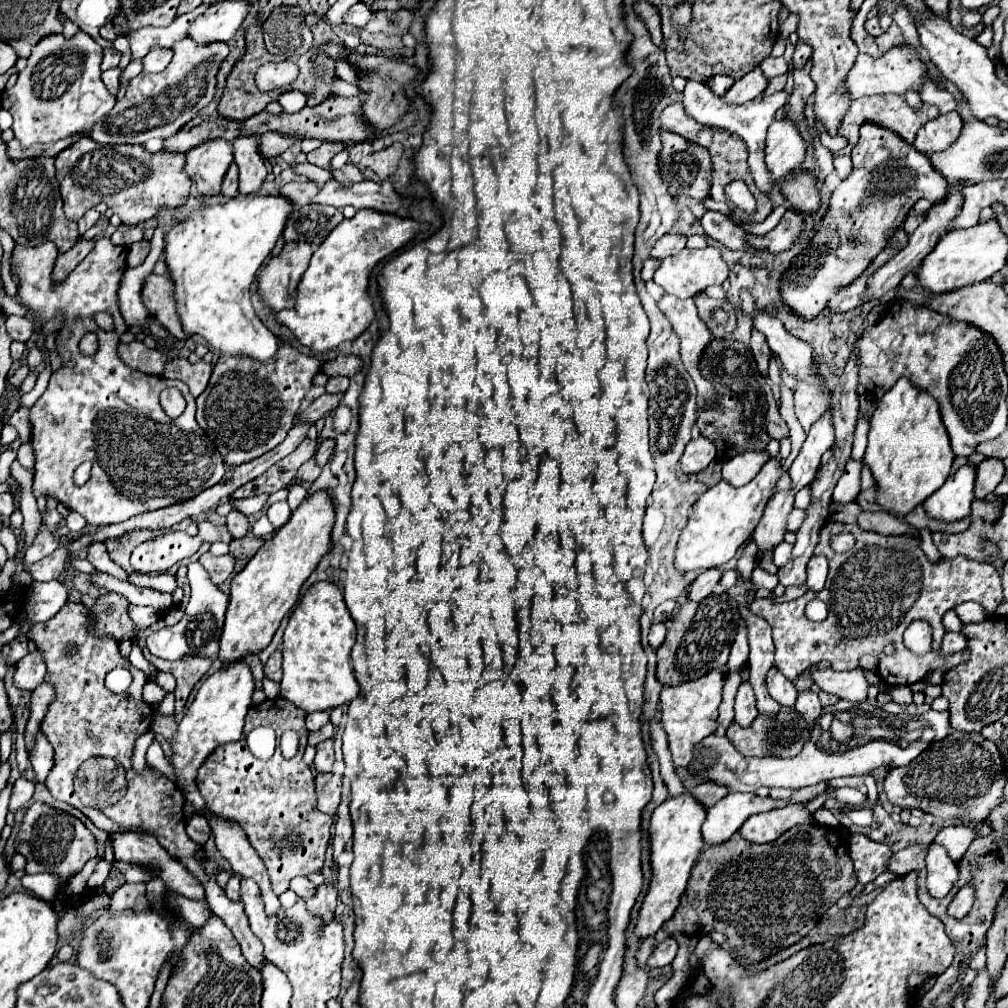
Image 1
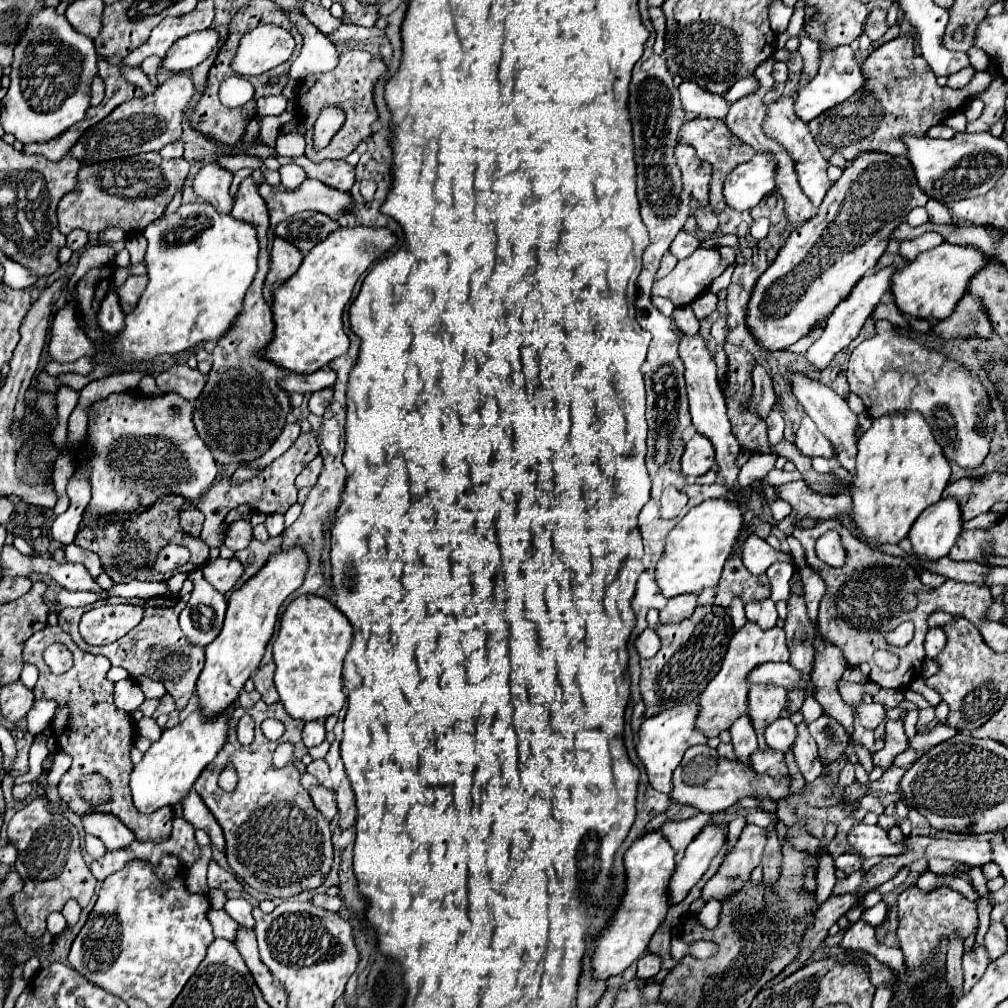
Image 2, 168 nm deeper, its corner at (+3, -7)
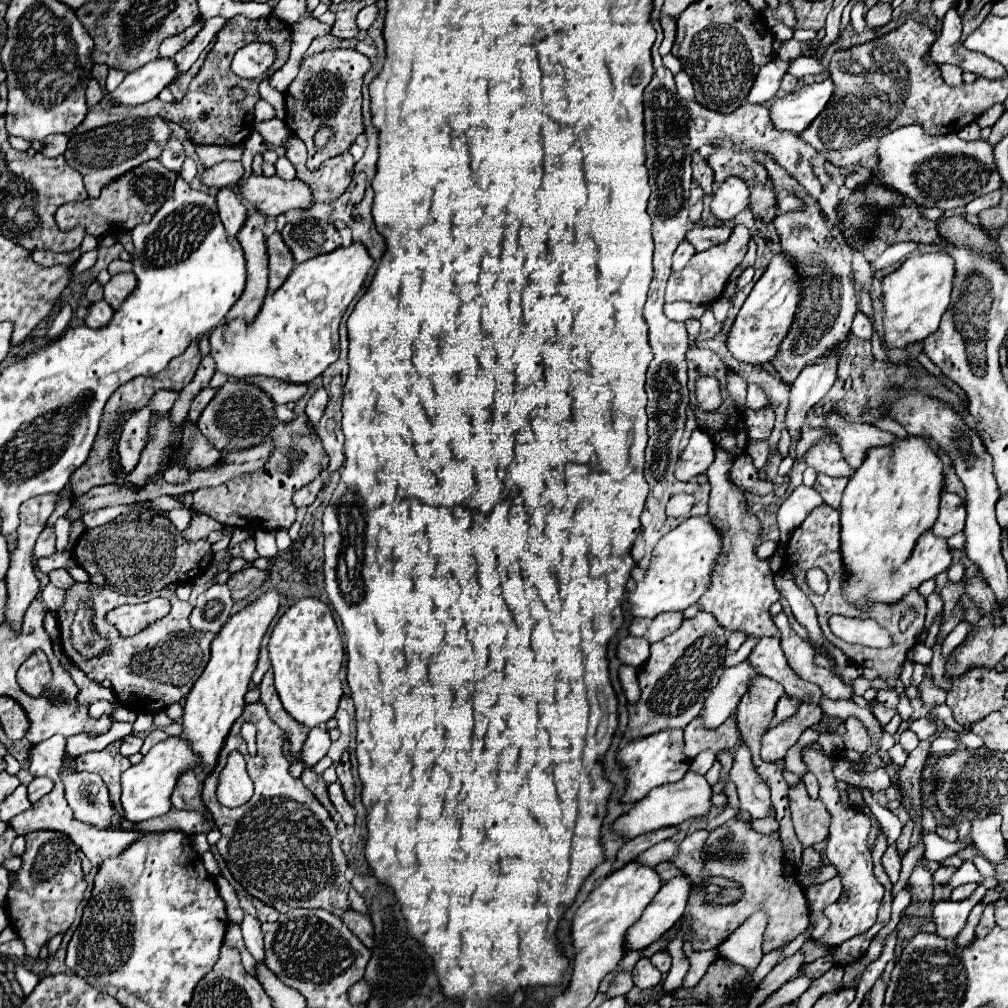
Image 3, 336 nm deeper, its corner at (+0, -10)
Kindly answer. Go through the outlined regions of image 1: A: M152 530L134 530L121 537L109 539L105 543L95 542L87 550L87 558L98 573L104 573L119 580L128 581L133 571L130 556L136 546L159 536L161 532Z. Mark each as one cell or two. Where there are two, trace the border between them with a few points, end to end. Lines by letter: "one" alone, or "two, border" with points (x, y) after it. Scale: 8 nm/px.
A: two, border (105, 543), (106, 552), (110, 558), (129, 573)

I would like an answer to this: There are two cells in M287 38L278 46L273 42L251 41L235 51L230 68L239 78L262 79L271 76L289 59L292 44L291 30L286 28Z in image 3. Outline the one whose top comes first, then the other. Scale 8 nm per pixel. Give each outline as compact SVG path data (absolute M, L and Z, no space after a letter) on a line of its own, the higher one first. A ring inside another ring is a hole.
M286 28L287 38L286 40L278 46L275 46L275 50L277 50L277 58L275 58L275 62L273 62L272 66L267 70L266 75L271 76L276 72L279 68L284 66L284 64L289 59L289 55L291 53L290 46L292 44L291 39L291 30L290 28Z
M251 41L235 51L230 68L239 78L262 79L277 58L273 42Z

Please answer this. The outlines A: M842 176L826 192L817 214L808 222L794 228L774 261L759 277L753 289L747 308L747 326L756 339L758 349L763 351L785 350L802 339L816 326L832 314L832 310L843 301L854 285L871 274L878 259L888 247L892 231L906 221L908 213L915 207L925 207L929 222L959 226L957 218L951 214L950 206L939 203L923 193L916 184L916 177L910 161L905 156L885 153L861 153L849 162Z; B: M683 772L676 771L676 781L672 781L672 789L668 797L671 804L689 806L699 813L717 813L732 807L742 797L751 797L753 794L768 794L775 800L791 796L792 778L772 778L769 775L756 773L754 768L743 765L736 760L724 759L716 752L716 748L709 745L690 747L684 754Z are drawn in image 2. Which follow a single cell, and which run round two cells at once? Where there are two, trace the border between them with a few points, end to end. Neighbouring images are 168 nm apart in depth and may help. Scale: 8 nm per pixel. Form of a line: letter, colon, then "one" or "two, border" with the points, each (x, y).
A: one
B: one

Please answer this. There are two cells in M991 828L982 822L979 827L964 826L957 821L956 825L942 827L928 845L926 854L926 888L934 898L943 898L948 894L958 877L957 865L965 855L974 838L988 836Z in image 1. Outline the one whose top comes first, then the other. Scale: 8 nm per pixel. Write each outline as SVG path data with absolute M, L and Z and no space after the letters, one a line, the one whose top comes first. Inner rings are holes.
M957 821L956 825L942 827L934 837L934 841L947 849L950 858L957 863L965 855L974 838L988 836L989 833L991 828L984 822L980 823L978 828L972 829Z
M931 841L926 854L926 867L926 888L934 898L943 898L957 880L956 862L950 858L947 849Z

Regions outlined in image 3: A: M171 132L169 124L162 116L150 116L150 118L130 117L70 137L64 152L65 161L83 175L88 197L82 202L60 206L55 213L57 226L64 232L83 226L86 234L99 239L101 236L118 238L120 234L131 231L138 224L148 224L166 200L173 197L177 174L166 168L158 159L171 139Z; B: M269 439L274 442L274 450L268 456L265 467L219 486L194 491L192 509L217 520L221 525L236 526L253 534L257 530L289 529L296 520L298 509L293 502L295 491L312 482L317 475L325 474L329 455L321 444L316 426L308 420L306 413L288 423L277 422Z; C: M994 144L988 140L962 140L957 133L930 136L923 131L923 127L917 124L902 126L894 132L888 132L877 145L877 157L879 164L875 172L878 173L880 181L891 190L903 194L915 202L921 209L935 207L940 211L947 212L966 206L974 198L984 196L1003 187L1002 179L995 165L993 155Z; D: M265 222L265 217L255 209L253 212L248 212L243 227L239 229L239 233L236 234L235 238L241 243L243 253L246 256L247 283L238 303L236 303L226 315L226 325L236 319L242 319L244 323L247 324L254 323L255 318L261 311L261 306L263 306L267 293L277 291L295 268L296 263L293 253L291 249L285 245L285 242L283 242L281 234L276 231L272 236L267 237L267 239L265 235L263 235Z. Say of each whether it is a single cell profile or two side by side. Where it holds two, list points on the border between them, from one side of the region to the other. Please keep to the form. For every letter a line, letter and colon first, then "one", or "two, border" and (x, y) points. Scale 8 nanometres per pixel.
A: two, border (157, 159), (150, 158), (132, 167), (105, 184), (96, 196), (88, 197)
B: one
C: one
D: two, border (266, 239), (268, 266), (268, 292)

